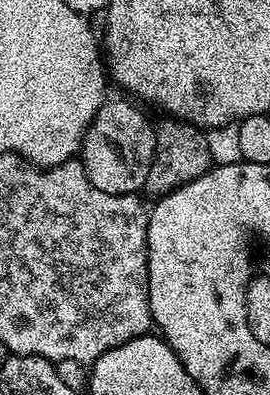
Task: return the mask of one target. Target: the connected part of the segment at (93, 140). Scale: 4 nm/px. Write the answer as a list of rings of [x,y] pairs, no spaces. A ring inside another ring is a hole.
[[[110,99],[100,107],[84,134],[80,162],[88,183],[102,193],[137,194],[144,186],[155,152],[156,133],[153,122],[136,106]]]

